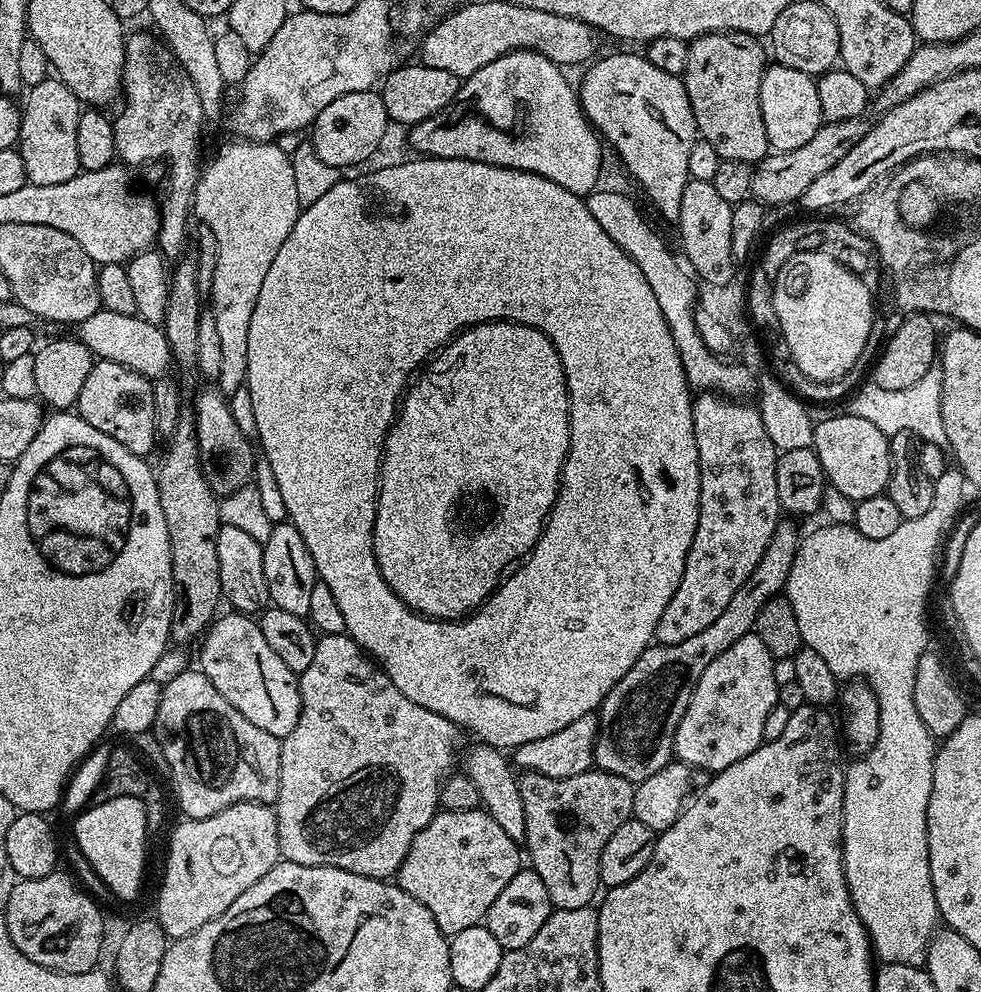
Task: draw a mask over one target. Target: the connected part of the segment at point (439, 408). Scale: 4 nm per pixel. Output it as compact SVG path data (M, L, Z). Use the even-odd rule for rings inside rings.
M492 320L488 324L473 324L453 336L431 357L427 367L411 381L402 397L396 421L392 423L388 437L384 440L384 459L380 462L380 492L376 496L372 545L378 570L382 578L386 578L390 590L398 594L406 607L413 608L421 616L428 616L432 620L462 620L477 611L500 587L502 577L509 571L508 563L527 557L535 540L543 532L548 515L552 513L556 495L560 493L560 473L563 472L564 460L568 457L569 442L568 383L564 381L562 362L546 334L525 324Z

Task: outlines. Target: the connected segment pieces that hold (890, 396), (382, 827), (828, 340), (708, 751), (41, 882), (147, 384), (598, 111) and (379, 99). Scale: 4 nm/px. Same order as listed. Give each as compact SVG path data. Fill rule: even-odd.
M939 363L932 364L930 370L926 370L926 375L918 378L918 382L914 382L914 386L906 386L906 390L882 390L882 386L865 382L851 396L847 397L847 404L847 415L854 418L866 418L866 422L878 426L878 430L882 430L884 435L889 438L898 434L898 430L910 430L925 444L944 446L948 443L946 426L942 426L942 370Z
M347 634L340 636L321 635L316 642L314 659L310 666L299 673L300 681L300 717L298 726L290 730L288 736L280 741L280 798L274 805L276 821L278 822L278 842L280 855L290 862L298 862L302 866L330 866L350 870L354 874L369 876L375 880L395 877L399 872L410 846L416 835L433 820L440 808L440 785L446 775L446 770L452 763L457 763L460 748L461 729L454 722L442 718L442 714L434 714L434 710L426 710L426 706L418 706L390 682L384 669L377 666L359 648L352 637Z
M819 250L815 252L806 252L794 254L792 258L787 260L779 272L776 273L776 282L774 284L774 310L778 310L778 322L780 323L780 335L782 337L783 347L788 347L791 363L798 366L798 370L802 370L802 374L807 380L840 380L854 366L854 362L858 362L858 354L862 354L862 346L866 346L866 338L870 338L870 334L874 330L872 324L872 296L874 300L874 292L868 289L868 284L856 272L851 272L846 265L840 260L835 260L828 253L828 250Z
M755 634L738 638L730 650L722 650L706 666L698 686L694 686L694 694L690 694L690 706L686 706L674 738L675 759L715 774L734 766L734 762L742 762L746 754L754 754L765 743L762 730L770 710L778 703L776 668L777 661Z
M63 870L16 883L2 918L14 946L18 946L30 962L38 962L38 966L46 966L55 972L82 974L101 963L104 916L82 889L72 885L71 878Z
M97 359L93 363L90 375L78 394L75 411L94 426L102 430L114 442L122 442L126 450L147 457L148 451L158 444L156 423L154 422L154 384L151 379L113 360Z
M616 52L613 56L602 56L587 65L588 73L578 84L585 117L607 143L609 140L616 147L621 162L644 187L661 218L679 221L682 194L690 179L690 150L698 139L684 81L666 74L666 70L658 70L643 55Z
M379 91L355 92L342 94L342 98L334 98L322 114L310 126L310 143L322 162L327 165L347 170L355 164L364 164L380 148L384 135L388 132L390 121L384 105L384 97Z

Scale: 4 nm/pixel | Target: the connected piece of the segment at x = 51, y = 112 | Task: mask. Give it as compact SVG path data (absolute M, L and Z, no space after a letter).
M49 78L38 82L38 86L27 89L22 100L22 126L20 127L20 143L18 150L22 154L22 162L26 162L28 183L34 186L58 186L62 182L70 182L80 173L78 162L78 118L82 111L79 98L58 78Z

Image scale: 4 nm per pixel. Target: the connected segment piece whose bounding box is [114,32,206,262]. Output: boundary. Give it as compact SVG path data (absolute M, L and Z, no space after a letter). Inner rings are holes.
M136 32L124 42L124 78L122 81L122 101L124 113L114 120L114 142L116 155L125 165L148 164L151 160L165 160L168 163L168 188L164 204L160 208L160 229L156 235L158 251L165 261L175 262L185 255L188 244L188 219L194 216L196 182L200 179L202 164L196 161L196 151L200 148L200 127L206 121L206 113L194 90L194 82L172 53L172 48L159 35L151 36L148 32Z

